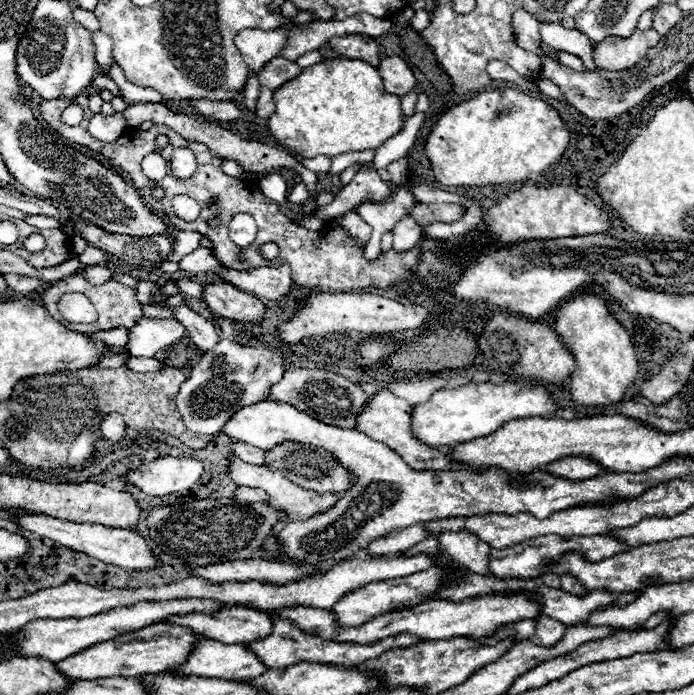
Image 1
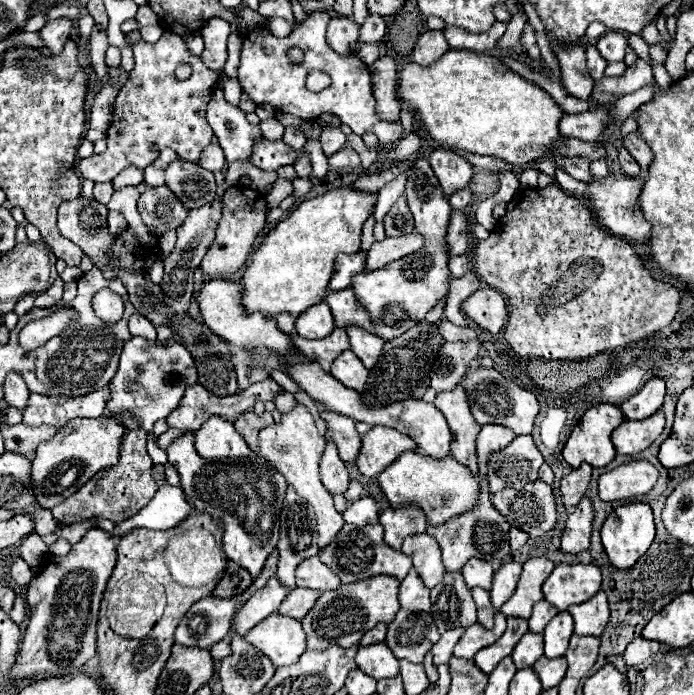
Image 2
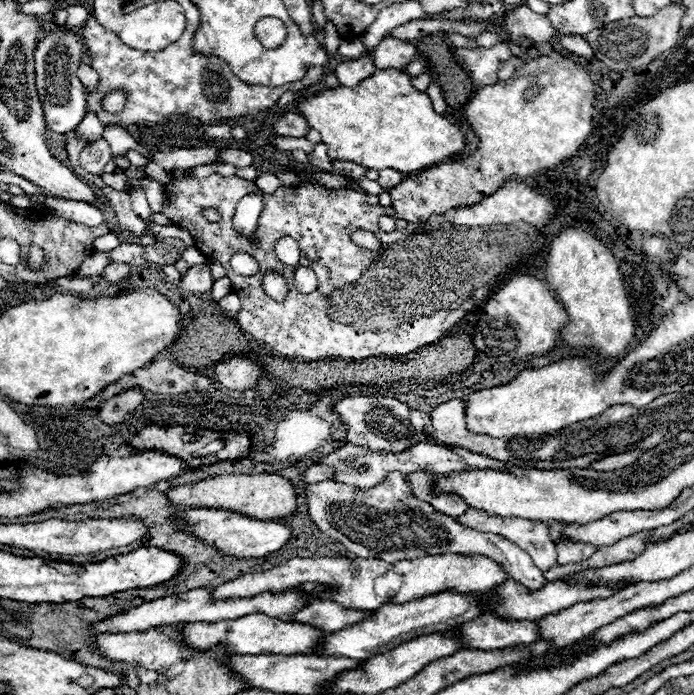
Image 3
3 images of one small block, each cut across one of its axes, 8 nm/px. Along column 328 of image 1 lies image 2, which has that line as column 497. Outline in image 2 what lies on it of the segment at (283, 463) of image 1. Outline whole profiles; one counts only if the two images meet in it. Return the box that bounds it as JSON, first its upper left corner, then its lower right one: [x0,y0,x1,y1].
[488,436,544,494]

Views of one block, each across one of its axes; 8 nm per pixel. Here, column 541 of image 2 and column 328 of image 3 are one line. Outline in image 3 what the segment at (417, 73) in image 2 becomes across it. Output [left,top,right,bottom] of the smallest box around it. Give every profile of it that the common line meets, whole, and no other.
[296,70,464,174]

